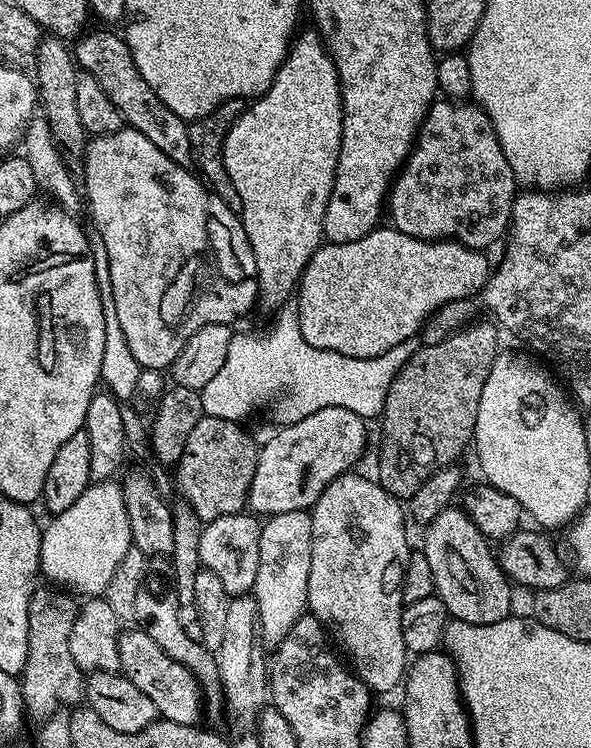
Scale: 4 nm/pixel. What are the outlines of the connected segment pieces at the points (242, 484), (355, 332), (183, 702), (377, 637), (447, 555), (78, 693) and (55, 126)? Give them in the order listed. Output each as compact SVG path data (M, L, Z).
M203 416L198 426L194 426L190 438L186 438L186 450L182 450L182 458L174 465L176 484L184 495L181 497L194 510L194 514L198 514L201 522L222 518L222 514L238 514L245 511L250 482L254 482L254 470L258 466L260 453L258 444L252 441L251 434L243 432L240 427L241 425L234 420Z
M377 226L370 234L350 242L321 243L304 268L294 296L302 338L318 350L330 350L350 358L365 360L386 354L398 342L413 339L432 312L444 303L483 293L490 275L490 263L484 256L487 255L483 251L467 248L454 240L419 240L391 226Z
M140 628L121 631L118 658L122 675L134 682L134 686L138 686L138 690L142 690L150 702L154 702L157 713L163 719L183 724L201 723L202 693L199 682L189 668L182 666L182 662L174 662L174 658L170 658L170 654L166 654L166 650L154 642L151 631L144 629L143 632Z
M359 471L343 472L318 498L318 502L310 510L312 518L312 553L310 554L310 582L308 583L308 606L307 611L311 615L320 619L320 623L330 633L331 639L341 644L348 651L348 656L352 659L351 667L354 669L356 677L360 679L373 693L392 692L401 687L402 681L406 676L406 669L410 664L410 653L402 642L402 614L404 613L404 599L400 593L402 578L406 570L406 562L410 555L408 548L408 532L404 529L404 520L406 521L406 512L402 507L401 501L389 494L383 486L375 479L367 480L364 476L359 476Z
M449 506L426 526L422 551L434 573L435 595L446 606L449 617L471 624L489 624L505 620L513 611L513 585L500 569L491 543L469 518L463 507Z
M52 586L37 587L30 598L28 661L22 673L22 687L27 715L36 722L43 722L68 706L64 704L76 706L85 699L86 676L74 662L74 654L70 654L70 630L77 611L77 601L67 591Z
M48 34L41 39L34 53L34 83L38 91L38 104L46 122L49 123L50 134L65 153L80 154L86 147L86 133L82 126L82 118L78 118L78 105L74 94L78 65L73 53L69 49L67 52L64 48L67 48L65 41L59 36Z

